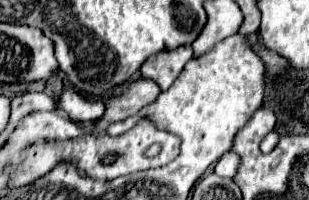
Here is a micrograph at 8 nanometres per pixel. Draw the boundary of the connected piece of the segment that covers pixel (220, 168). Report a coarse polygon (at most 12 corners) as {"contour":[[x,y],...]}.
{"contour":[[228,151],[215,165],[215,173],[233,178],[239,156]]}

